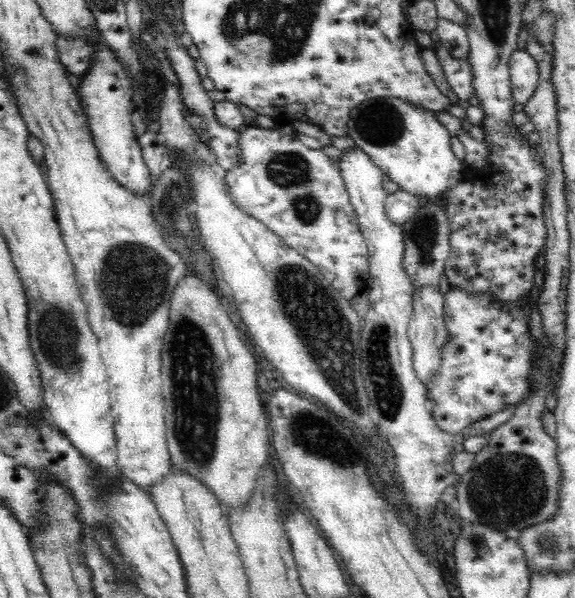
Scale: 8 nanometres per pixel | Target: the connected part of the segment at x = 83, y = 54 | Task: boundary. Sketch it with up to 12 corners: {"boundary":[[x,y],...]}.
{"boundary":[[57,37],[59,62],[67,75],[81,76],[92,59],[92,45]]}

